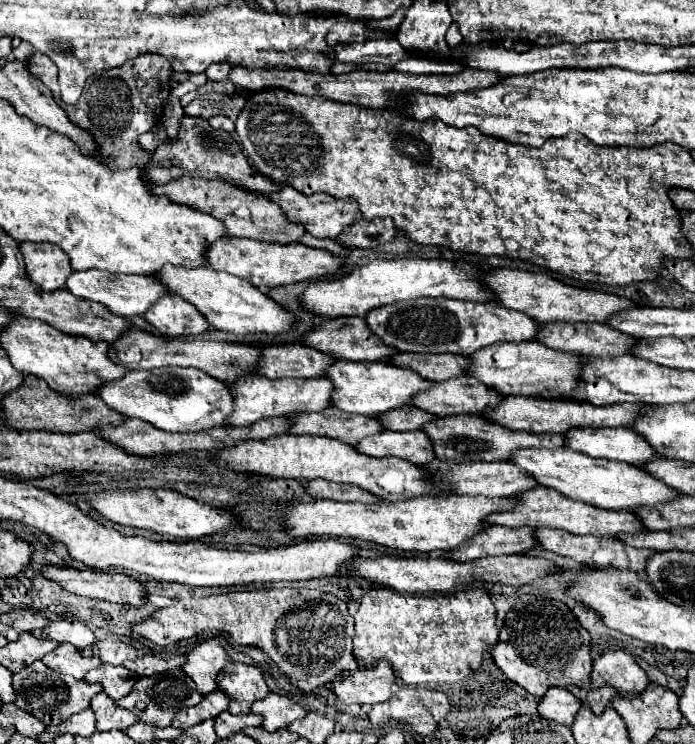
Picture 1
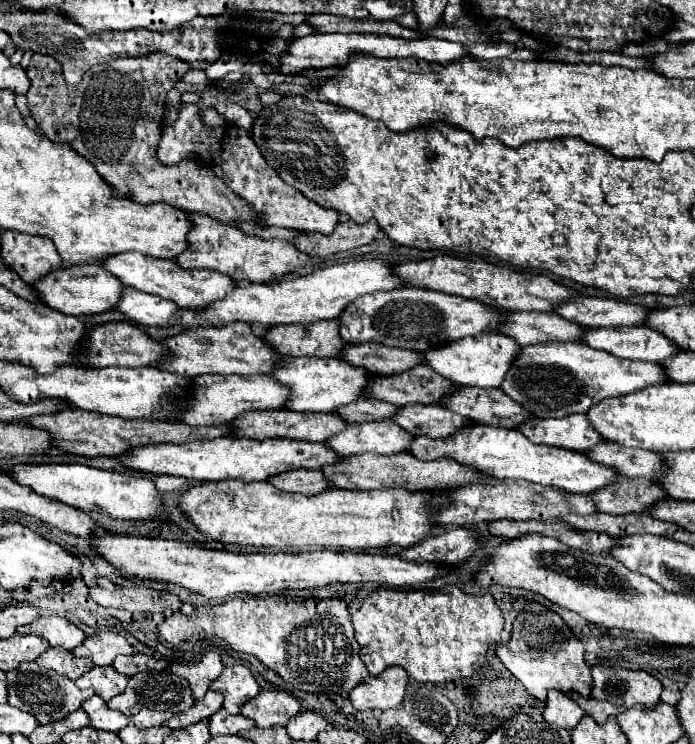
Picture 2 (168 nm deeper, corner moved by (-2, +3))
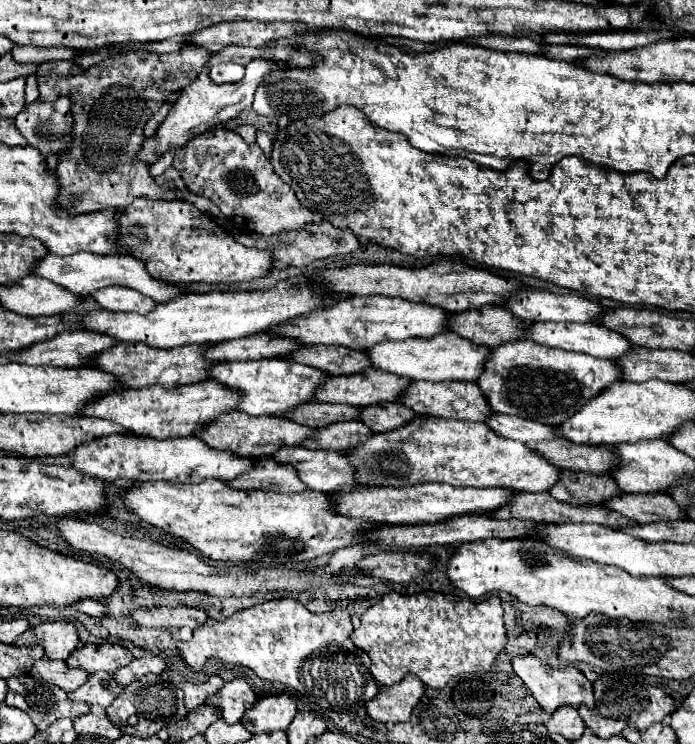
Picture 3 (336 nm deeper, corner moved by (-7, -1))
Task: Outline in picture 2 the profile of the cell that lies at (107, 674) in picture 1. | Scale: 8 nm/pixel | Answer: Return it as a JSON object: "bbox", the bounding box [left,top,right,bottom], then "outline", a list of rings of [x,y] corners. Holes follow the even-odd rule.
{"bbox":[75,667,127,701],"outline":[[[93,667],[89,673],[75,681],[77,687],[91,687],[101,699],[109,701],[127,687],[127,677],[117,673],[113,667]]]}

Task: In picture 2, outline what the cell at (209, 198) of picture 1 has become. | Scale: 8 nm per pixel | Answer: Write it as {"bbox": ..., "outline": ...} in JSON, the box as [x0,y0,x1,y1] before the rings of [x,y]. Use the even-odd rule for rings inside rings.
{"bbox":[27,53,261,225],"outline":[[[35,53],[27,67],[27,77],[31,79],[27,101],[41,131],[51,141],[67,143],[79,155],[83,155],[97,169],[97,173],[113,189],[115,195],[135,199],[137,203],[167,203],[171,207],[177,207],[189,213],[191,211],[205,213],[213,219],[219,219],[221,223],[255,221],[261,225],[261,221],[257,221],[257,215],[251,211],[251,207],[247,207],[247,203],[243,203],[241,197],[235,197],[235,193],[229,191],[229,187],[223,187],[223,181],[217,179],[207,165],[199,165],[197,161],[189,159],[189,161],[183,161],[181,165],[165,167],[155,159],[155,147],[161,139],[165,95],[185,71],[189,71],[189,67],[181,59],[167,57],[161,53],[151,53],[147,57],[137,57],[137,59],[115,59],[115,61],[97,63],[83,75],[79,87],[69,87],[63,79],[61,63],[49,55]]]}

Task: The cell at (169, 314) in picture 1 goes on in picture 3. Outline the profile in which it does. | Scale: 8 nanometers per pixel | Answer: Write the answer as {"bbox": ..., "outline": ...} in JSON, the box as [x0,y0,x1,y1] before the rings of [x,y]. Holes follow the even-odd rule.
{"bbox":[94,287,156,315],"outline":[[[108,287],[104,291],[96,291],[94,299],[106,309],[106,311],[114,311],[114,313],[140,313],[146,315],[148,311],[152,311],[156,307],[156,303],[134,291],[134,289],[126,289],[126,287]]]}

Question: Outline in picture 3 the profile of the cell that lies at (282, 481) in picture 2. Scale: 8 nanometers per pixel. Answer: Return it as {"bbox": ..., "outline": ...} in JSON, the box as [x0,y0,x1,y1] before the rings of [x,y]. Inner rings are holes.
{"bbox":[228,457,306,493],"outline":[[[272,457],[264,459],[252,475],[240,475],[240,479],[232,479],[228,485],[236,489],[262,489],[278,493],[300,493],[306,489],[306,485],[298,479],[296,467],[276,463]]]}

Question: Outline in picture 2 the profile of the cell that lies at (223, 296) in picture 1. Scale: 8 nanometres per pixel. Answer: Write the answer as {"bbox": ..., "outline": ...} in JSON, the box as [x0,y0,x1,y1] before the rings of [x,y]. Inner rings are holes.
{"bbox":[97,251,233,307],"outline":[[[137,251],[109,255],[107,259],[103,259],[103,263],[97,263],[97,265],[101,265],[111,275],[119,277],[123,285],[139,289],[143,293],[159,295],[163,299],[171,299],[179,307],[207,307],[215,299],[223,299],[233,289],[233,281],[227,275],[221,275],[215,271],[185,271],[171,259],[157,259]]]}

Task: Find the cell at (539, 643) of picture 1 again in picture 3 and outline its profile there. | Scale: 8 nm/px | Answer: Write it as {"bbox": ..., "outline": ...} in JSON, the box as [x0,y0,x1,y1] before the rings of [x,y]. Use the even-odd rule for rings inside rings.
{"bbox":[512,653,594,713],"outline":[[[528,653],[528,655],[520,655],[512,659],[512,667],[516,671],[516,675],[528,685],[528,689],[532,691],[534,699],[540,703],[540,707],[546,713],[554,713],[556,707],[560,705],[586,705],[588,709],[594,709],[594,689],[592,683],[584,677],[584,673],[576,667],[562,667],[562,669],[554,669],[548,663],[544,663],[538,655]]]}

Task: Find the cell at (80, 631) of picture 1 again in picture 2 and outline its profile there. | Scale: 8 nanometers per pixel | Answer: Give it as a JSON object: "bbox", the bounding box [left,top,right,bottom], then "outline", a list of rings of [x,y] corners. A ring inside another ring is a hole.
{"bbox":[19,617,85,651],"outline":[[[39,617],[35,623],[19,627],[19,633],[39,635],[47,639],[49,647],[63,647],[69,651],[75,649],[85,639],[85,633],[69,619],[63,619],[63,617]]]}

